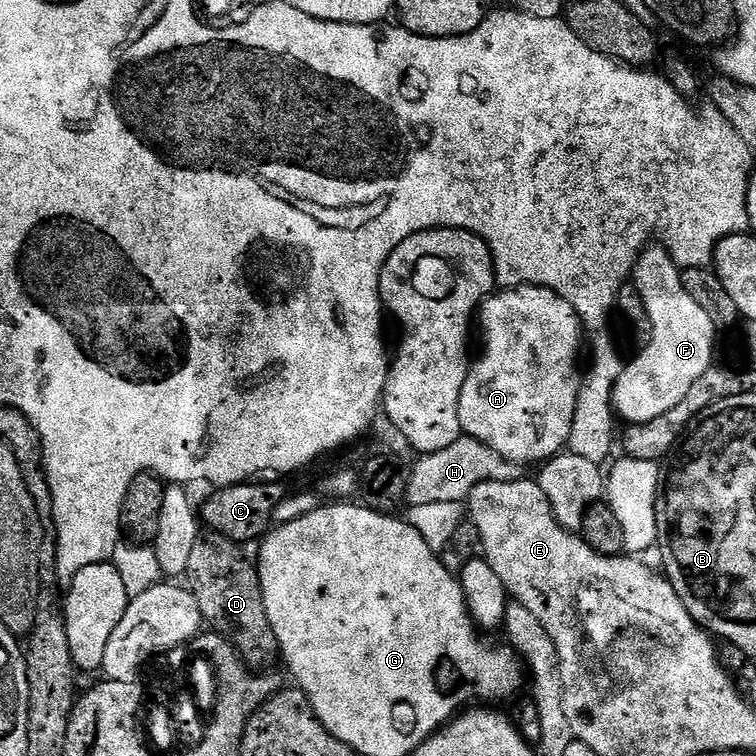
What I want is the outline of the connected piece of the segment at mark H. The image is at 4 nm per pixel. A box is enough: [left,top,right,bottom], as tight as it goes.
[407,435,525,506]

